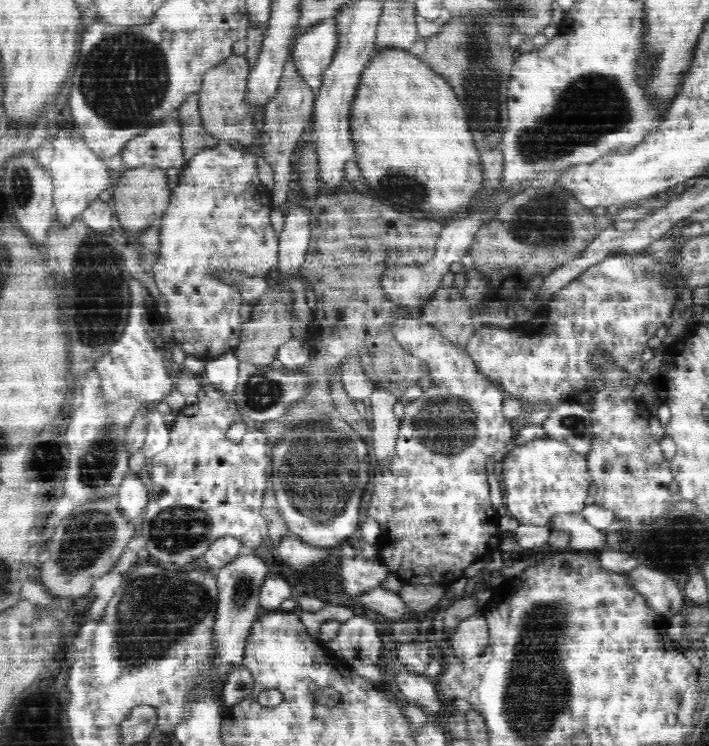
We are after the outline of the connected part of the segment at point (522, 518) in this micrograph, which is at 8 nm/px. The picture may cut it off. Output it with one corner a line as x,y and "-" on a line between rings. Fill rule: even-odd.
536,438
521,446
515,446
501,462
502,473
499,477
503,500
507,513
519,524
532,524
533,526
550,526
552,518
558,514
579,514
588,503
588,488
592,484
590,472
586,468
586,458
576,454
568,446
568,442
554,440
554,438

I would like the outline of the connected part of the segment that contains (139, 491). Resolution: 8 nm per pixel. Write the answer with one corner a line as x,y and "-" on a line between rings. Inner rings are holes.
132,471
128,472
120,486
120,506
124,506
123,514
128,512
130,514
129,521
136,521
140,516
143,516
148,501
146,484
136,474
132,474

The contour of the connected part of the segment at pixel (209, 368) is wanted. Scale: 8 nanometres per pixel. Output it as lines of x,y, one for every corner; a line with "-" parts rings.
228,352
228,354
222,354
218,356
216,360
208,362
206,364
206,380
214,386
214,388
220,388
224,390
224,394
232,394
237,386
237,378
239,377
239,360
235,354

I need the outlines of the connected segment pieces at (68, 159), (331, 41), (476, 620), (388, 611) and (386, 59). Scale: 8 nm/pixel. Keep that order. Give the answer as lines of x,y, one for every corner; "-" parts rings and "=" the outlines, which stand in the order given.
58,130
56,138
54,138
54,158
50,162
49,173
52,175
52,182
54,183
54,205
56,205
56,215
55,220
60,222
60,225
64,225
64,222
72,222
72,218
80,218
82,212
89,207
89,204
96,198
101,192
108,188
112,188
110,182
115,182
115,180
110,180
112,178
112,172
109,168
104,166
106,160
102,157
98,157
92,149
88,142
84,142
82,138
74,136
72,132
66,132
66,130
=
323,18
296,38
292,50
295,66
304,81
317,94
323,74
339,48
340,32
336,18
=
482,614
464,619
449,639
449,646
454,649
453,657
463,661
479,657
490,642
488,632
488,623
=
377,587
355,597
356,604
358,603
358,605
366,607
368,610
382,614
390,622
411,619
406,603
398,593
394,594
390,590
=
386,50
378,57
373,56
371,64
364,70
364,74
360,77
360,85
356,90
356,98
351,110
351,128
356,126
356,140
354,144
360,146
360,158
358,158
358,166
361,171
361,176
368,181
368,186
374,190
376,200
382,204
395,208
398,212
409,215
413,211
420,211
422,214
444,214
444,216
452,216
458,212
464,212
466,208
470,208
480,192
482,192
482,166
480,166
480,154
478,148
472,140
472,132
468,126
468,117
466,111
462,107
460,100
456,97
454,89
448,84
447,80
440,77
440,74
432,72
432,70
424,65
416,56
402,50

